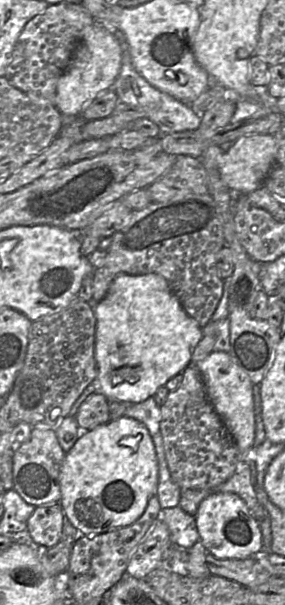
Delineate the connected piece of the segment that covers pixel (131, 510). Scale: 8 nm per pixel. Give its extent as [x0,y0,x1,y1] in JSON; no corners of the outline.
[58,416,158,535]

